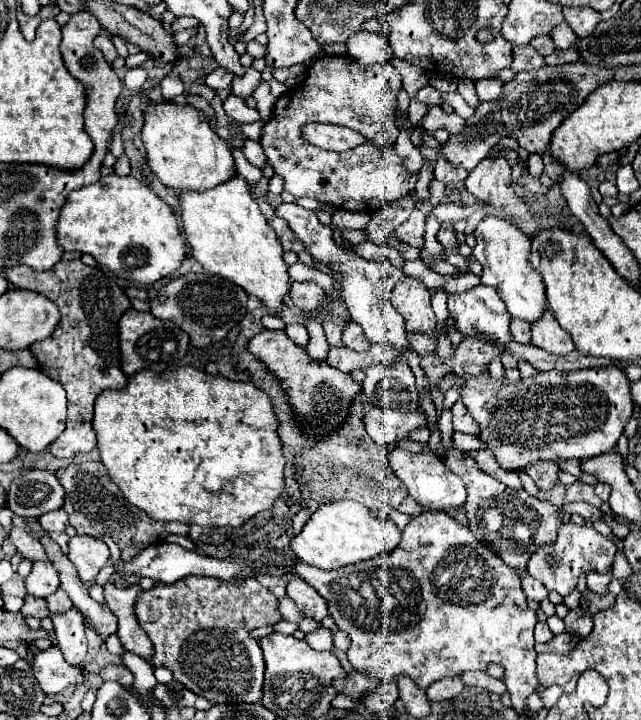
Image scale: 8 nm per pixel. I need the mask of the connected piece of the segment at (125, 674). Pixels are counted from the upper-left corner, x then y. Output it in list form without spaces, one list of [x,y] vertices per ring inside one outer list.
[[[114,664],[114,666],[106,666],[102,672],[100,672],[100,676],[102,676],[102,680],[116,680],[118,684],[122,684],[122,686],[132,686],[132,682],[134,682],[134,674],[126,668],[126,666],[122,666],[122,664]]]

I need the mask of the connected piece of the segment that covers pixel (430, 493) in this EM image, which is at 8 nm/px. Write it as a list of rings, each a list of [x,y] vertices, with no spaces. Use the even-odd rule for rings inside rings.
[[[394,446],[390,450],[388,460],[390,460],[390,466],[392,466],[394,474],[402,480],[402,484],[408,490],[408,494],[418,504],[450,512],[450,510],[462,506],[466,502],[466,488],[462,486],[462,480],[454,472],[450,472],[450,468],[444,464],[444,460],[438,458],[436,454],[430,454],[430,452],[412,454],[412,452],[406,452],[406,450]]]

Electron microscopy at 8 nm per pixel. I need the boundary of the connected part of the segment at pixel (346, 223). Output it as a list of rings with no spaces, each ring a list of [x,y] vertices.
[[[336,210],[332,216],[332,230],[364,230],[370,222],[370,216],[364,212],[348,212],[348,210]]]

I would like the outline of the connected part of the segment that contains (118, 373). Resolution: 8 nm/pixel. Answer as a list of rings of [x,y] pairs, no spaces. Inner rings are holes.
[[[60,260],[58,266],[44,272],[26,264],[6,266],[2,272],[16,288],[32,290],[50,298],[62,314],[62,322],[52,336],[30,346],[30,352],[38,360],[38,368],[50,378],[62,382],[68,394],[66,430],[50,444],[50,452],[58,458],[72,458],[90,452],[96,446],[96,432],[92,428],[92,406],[96,396],[108,388],[122,390],[128,382],[128,376],[120,366],[118,320],[130,308],[130,298],[102,268],[90,268],[82,264],[82,260]]]

